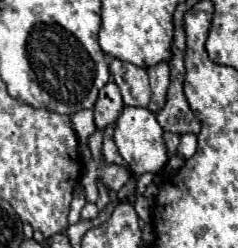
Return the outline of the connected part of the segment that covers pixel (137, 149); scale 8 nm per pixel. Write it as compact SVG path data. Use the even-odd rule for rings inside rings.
M124 107L122 115L116 121L114 141L118 145L120 155L126 159L126 163L130 165L134 175L142 175L142 173L152 173L154 175L168 163L168 149L166 149L166 143L164 143L164 129L156 121L156 115L148 109L144 109L144 107Z

